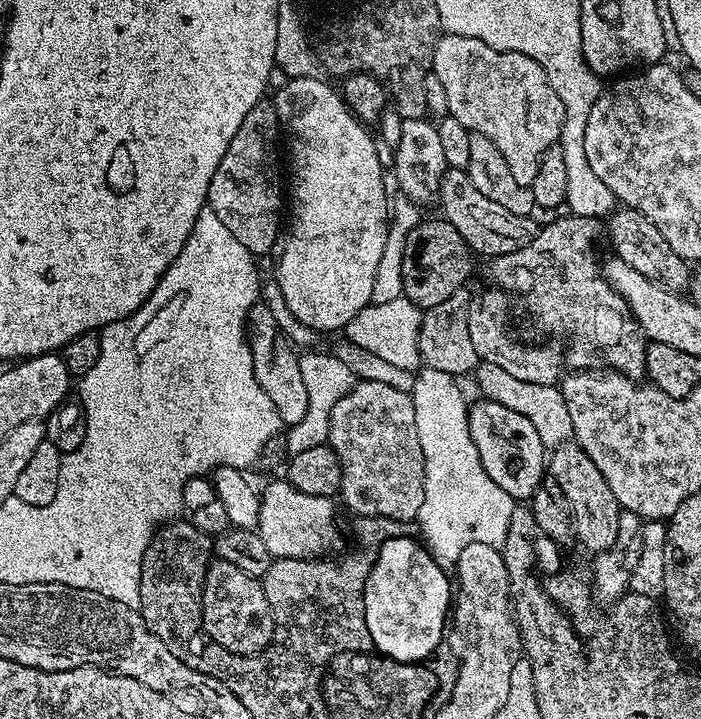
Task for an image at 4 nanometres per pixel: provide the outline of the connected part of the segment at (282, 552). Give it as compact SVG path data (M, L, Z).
M287 479L276 480L260 497L259 533L266 550L277 561L314 560L327 557L336 548L340 532L336 529L336 508L333 497L302 494Z

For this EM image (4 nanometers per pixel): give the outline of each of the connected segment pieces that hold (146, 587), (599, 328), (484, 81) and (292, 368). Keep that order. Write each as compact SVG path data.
M177 518L156 531L156 537L150 542L150 546L146 546L146 554L142 558L142 582L140 583L140 607L138 609L140 616L144 619L144 625L158 637L165 646L170 650L170 654L182 654L186 650L186 640L190 640L194 634L202 631L204 623L202 622L202 590L206 582L206 570L208 565L214 559L214 540L213 537L207 536L202 530L198 530L187 519Z
M563 214L557 220L552 220L548 225L541 227L531 242L526 246L522 246L518 250L514 250L510 254L502 254L501 256L493 256L487 261L488 276L493 280L495 287L499 291L507 294L509 297L517 296L522 303L528 307L530 315L536 319L536 324L544 332L561 332L564 335L564 344L562 343L562 360L569 369L572 370L611 370L613 372L620 372L630 379L640 382L645 379L646 368L646 354L648 353L649 341L646 339L643 332L640 330L639 324L633 318L632 312L628 308L628 303L622 299L614 289L609 286L608 281L604 278L601 265L596 264L596 235L601 235L602 224L595 216L573 216L571 214Z
M444 34L434 50L431 73L438 76L446 90L447 115L458 118L469 132L486 134L486 138L502 150L502 158L506 158L506 166L510 166L514 179L519 184L531 186L538 175L542 154L557 147L564 125L562 98L558 98L558 90L554 90L550 78L546 78L546 70L542 70L534 58L526 58L526 54L494 50L494 46L486 42L478 42L478 38L466 38L462 34Z
M258 302L250 309L247 333L258 386L262 386L266 398L270 398L270 402L274 402L274 406L280 411L280 419L285 425L291 426L294 423L302 422L306 415L307 398L305 383L302 382L299 370L299 355L297 349L280 331L278 322L267 304Z

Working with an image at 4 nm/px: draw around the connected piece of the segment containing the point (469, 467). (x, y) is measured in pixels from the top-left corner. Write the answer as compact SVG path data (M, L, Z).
M424 366L415 373L416 381L410 393L414 402L414 426L418 426L418 442L422 442L424 455L424 501L420 507L418 525L428 535L432 557L437 562L455 562L470 546L470 542L486 542L486 546L500 548L506 538L506 530L510 530L512 512L518 506L498 482L486 474L482 462L478 458L478 450L470 438L468 425L469 401L464 401L464 392L459 388L457 377L446 374L442 370Z

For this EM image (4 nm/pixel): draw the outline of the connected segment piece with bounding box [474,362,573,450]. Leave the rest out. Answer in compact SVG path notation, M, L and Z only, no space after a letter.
M483 362L477 363L474 379L480 387L479 395L483 399L498 402L506 406L506 410L515 410L517 414L526 417L534 426L534 430L538 430L538 438L544 443L545 449L557 448L558 445L569 443L573 439L570 410L566 410L566 402L556 384L522 382L499 366Z

